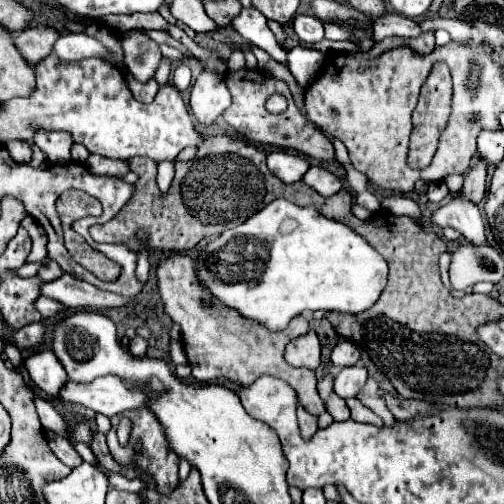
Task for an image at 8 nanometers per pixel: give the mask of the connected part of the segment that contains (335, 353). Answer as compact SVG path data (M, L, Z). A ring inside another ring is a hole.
M340 341L332 349L332 363L336 367L350 367L350 365L356 365L358 361L360 361L360 351L352 341Z

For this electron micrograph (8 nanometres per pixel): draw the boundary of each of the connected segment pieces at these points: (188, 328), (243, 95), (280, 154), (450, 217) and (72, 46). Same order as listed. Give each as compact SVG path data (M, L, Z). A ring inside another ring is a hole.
M174 255L160 261L156 273L166 313L182 327L182 345L196 381L208 383L224 377L238 385L250 385L260 375L272 375L284 379L312 415L322 415L326 411L316 389L314 371L292 367L284 359L286 343L308 331L308 321L302 315L292 319L284 331L268 331L268 327L260 327L260 323L244 319L238 311L230 311L230 307L224 307L224 303L218 303L218 299L210 295L210 291L198 279L196 261L188 255Z
M242 69L242 71L228 71L226 73L226 85L228 91L232 93L232 105L224 111L224 119L228 125L232 125L238 133L242 133L248 139L260 141L260 143L268 143L268 145L276 145L276 147L286 147L286 149L294 149L302 155L314 157L316 161L328 161L328 163L336 163L334 157L334 147L328 141L328 137L312 123L306 119L304 113L300 113L292 101L292 95L288 91L288 85L280 79L268 77L266 73L258 73L258 71L250 71L250 69ZM272 93L280 93L286 97L288 101L288 109L282 115L270 115L264 107L266 99Z
M274 151L268 155L268 169L284 183L300 181L308 171L308 167L310 167L310 161L302 155L294 155L286 151Z
M448 175L448 179L444 179L444 183L448 185L450 201L448 201L448 205L442 205L438 211L434 211L432 223L436 223L438 227L458 229L470 243L476 243L476 245L486 243L484 221L482 221L478 205L474 205L470 199L460 195L464 177Z
M64 33L54 45L54 51L64 61L78 61L86 57L102 57L108 59L110 51L104 49L94 37L86 33Z

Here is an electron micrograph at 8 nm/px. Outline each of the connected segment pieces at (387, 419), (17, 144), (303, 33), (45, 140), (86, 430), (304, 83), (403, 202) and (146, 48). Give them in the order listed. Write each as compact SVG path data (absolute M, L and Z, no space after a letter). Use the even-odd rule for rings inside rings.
M360 391L358 399L360 399L360 403L362 403L364 407L368 407L368 409L370 409L370 411L374 411L376 415L380 415L380 417L384 419L384 423L386 423L386 425L392 425L392 423L394 423L392 413L386 409L386 405L384 405L384 401L382 401L382 399L378 399L378 397L368 397L364 391Z
M8 141L6 149L10 151L12 159L16 159L16 163L30 163L32 161L32 147L28 141Z
M296 15L294 17L294 31L302 41L308 41L308 43L318 43L324 39L322 21L314 15Z
M38 129L36 135L32 137L32 143L36 143L46 153L50 163L68 163L70 161L72 137L66 131Z
M80 421L80 423L76 425L76 429L72 431L72 441L74 441L74 443L76 443L76 441L84 441L84 443L90 445L90 439L92 439L90 425L88 425L86 421Z
M300 45L292 47L286 57L286 65L292 73L292 77L298 81L300 87L308 87L312 79L316 79L316 71L324 65L324 55L316 49L304 49Z
M388 195L382 199L382 209L394 213L394 215L420 215L418 205L410 197L402 195Z
M128 31L122 37L122 47L124 47L126 71L132 73L138 81L154 79L154 73L162 59L158 43L154 43L140 31Z

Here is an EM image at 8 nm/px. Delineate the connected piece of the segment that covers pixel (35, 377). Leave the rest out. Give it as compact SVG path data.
M48 349L32 353L24 361L24 367L26 367L32 383L48 397L58 397L64 383L68 383L68 375L66 375L62 363Z

